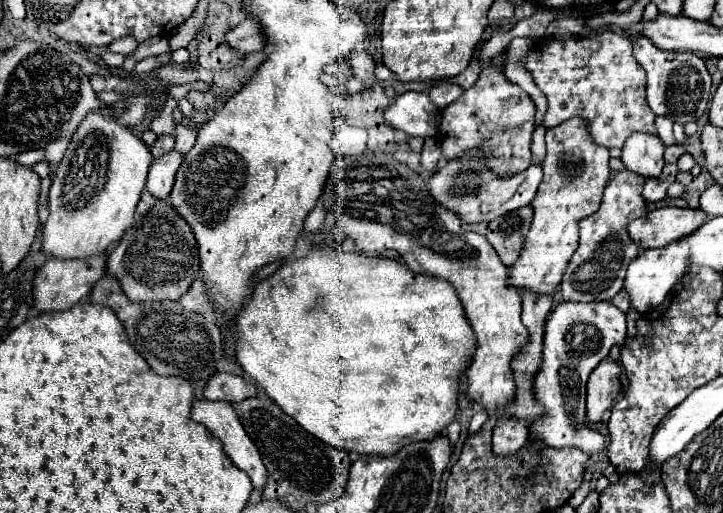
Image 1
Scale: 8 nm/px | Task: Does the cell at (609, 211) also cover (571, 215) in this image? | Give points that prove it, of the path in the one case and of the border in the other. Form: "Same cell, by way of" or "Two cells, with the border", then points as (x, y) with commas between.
Two cells, with the border (559, 286), (562, 283), (563, 275), (574, 252), (578, 249), (579, 223), (599, 210), (604, 190), (612, 174)

